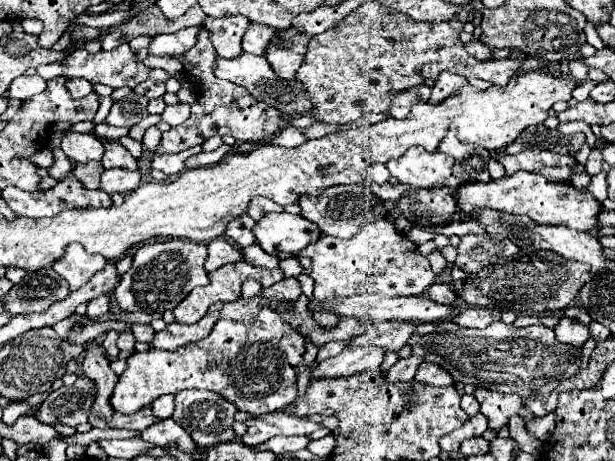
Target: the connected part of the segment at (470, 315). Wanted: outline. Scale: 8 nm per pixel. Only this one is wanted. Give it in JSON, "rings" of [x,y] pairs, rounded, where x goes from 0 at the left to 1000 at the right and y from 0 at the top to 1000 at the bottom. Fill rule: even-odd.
{"rings":[[[758,670],[741,692],[735,692],[748,709],[771,709],[771,714],[790,714],[797,701],[813,696],[813,675],[807,670]]]}

